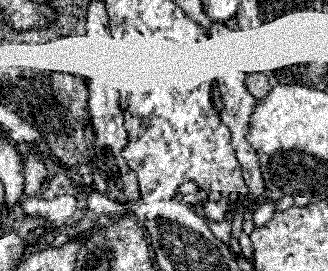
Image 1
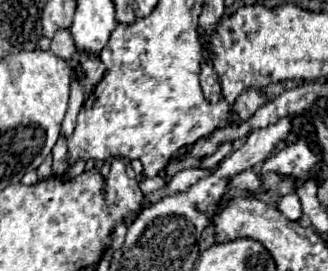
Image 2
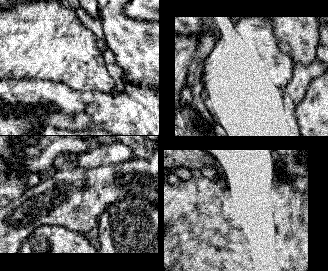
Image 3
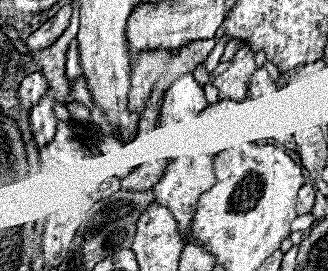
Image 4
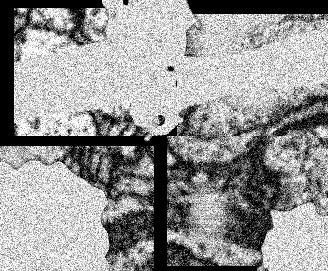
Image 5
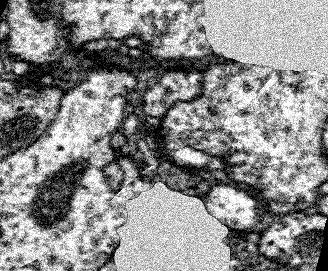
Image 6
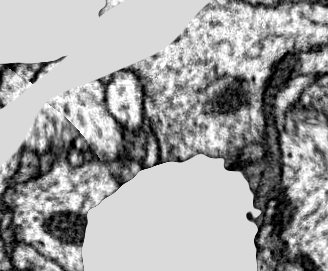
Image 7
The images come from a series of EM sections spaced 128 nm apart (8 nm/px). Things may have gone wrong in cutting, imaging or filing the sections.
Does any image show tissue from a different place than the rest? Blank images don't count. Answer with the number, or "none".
4

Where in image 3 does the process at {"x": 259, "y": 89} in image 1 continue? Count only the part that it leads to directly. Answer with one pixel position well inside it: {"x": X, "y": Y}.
{"x": 300, "y": 33}

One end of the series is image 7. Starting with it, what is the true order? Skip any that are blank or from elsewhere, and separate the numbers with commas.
7, 6, 5, 3, 2, 1

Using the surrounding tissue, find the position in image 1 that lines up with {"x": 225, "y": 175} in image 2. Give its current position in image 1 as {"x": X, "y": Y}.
{"x": 85, "y": 191}

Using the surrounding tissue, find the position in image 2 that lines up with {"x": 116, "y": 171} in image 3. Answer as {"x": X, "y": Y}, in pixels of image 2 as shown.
{"x": 183, "y": 190}

